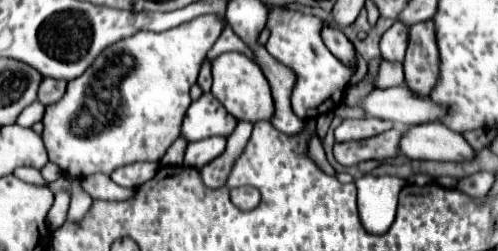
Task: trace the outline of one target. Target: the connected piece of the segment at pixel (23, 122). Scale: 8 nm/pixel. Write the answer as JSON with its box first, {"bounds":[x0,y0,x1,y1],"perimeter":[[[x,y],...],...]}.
{"bounds":[17,101,45,127],"perimeter":[[[35,101],[27,109],[23,109],[23,113],[17,117],[17,125],[33,127],[37,121],[43,119],[43,113],[45,113],[45,107],[39,101]]]}

